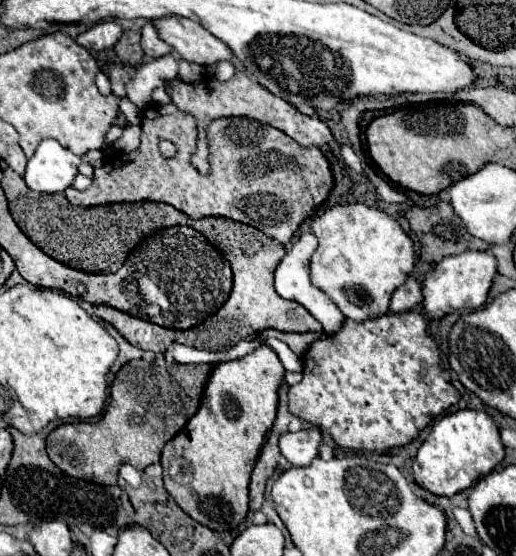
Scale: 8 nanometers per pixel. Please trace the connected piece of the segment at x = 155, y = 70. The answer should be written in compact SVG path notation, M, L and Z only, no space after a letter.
M170 53L164 57L158 57L150 63L140 65L140 69L134 73L134 79L126 85L130 101L144 109L152 101L152 91L172 79L178 77L178 61Z

